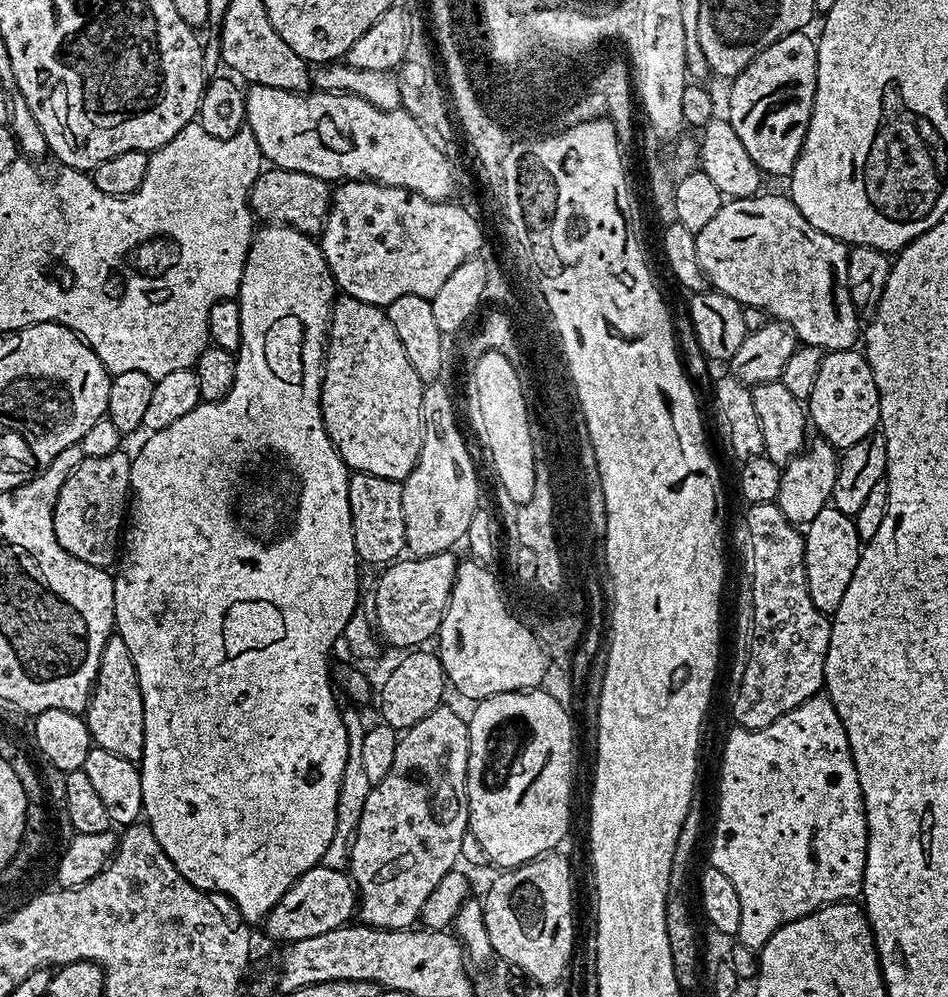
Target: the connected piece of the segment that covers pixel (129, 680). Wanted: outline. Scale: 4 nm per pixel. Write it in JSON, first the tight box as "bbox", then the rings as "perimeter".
{"bbox":[86,634,144,762],"perimeter":[[[119,634],[109,636],[102,650],[96,687],[92,690],[92,699],[88,701],[86,719],[95,747],[110,750],[110,754],[118,754],[118,758],[137,762],[142,759],[144,749],[142,690],[138,682],[134,658],[130,658],[130,650],[126,642],[122,642]]]}

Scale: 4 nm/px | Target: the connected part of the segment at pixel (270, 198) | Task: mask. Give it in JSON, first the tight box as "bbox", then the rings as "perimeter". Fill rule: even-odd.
{"bbox":[249,166,331,238],"perimeter":[[[272,166],[263,169],[255,180],[249,193],[249,207],[259,221],[262,219],[262,222],[268,224],[283,224],[314,238],[324,228],[324,220],[331,204],[331,189],[329,181],[314,175]]]}

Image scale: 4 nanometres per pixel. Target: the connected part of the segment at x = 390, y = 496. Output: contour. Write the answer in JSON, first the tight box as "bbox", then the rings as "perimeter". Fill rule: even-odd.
{"bbox":[348,472,406,566],"perimeter":[[[352,472],[348,478],[350,498],[350,522],[354,530],[354,550],[357,561],[387,566],[403,557],[406,552],[406,518],[402,514],[403,483],[390,478],[378,478],[378,474]]]}

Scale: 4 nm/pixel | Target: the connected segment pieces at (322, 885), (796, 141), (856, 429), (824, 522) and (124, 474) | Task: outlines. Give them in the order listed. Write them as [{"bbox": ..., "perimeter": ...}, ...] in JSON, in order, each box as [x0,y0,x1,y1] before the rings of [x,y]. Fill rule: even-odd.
[{"bbox":[262,866,358,942],"perimeter":[[[317,866],[306,870],[282,894],[278,903],[269,910],[262,921],[262,929],[272,940],[291,942],[302,938],[314,938],[314,934],[326,934],[326,930],[343,928],[357,915],[358,897],[351,875],[339,868]]]},{"bbox":[727,31,818,177],"perimeter":[[[807,31],[791,32],[778,38],[729,83],[727,120],[746,153],[767,175],[791,177],[806,138],[818,74],[817,41],[808,35]]]},{"bbox":[806,351,880,450],"perimeter":[[[825,351],[822,366],[818,366],[818,378],[814,378],[814,390],[808,395],[806,411],[813,429],[821,432],[823,439],[837,450],[862,442],[880,423],[880,399],[878,386],[874,386],[874,374],[866,362],[863,351]]]},{"bbox":[804,508,862,614],"perimeter":[[[823,508],[808,525],[804,532],[804,565],[806,566],[806,586],[810,590],[810,602],[818,606],[818,610],[831,614],[842,606],[842,598],[846,595],[846,586],[850,586],[850,578],[854,578],[854,570],[858,566],[862,541],[856,521],[837,508]]]},{"bbox":[54,450,132,568],"perimeter":[[[118,450],[97,458],[85,456],[63,483],[55,503],[54,532],[58,544],[72,557],[99,568],[111,567],[120,552],[132,481],[131,455],[126,452]]]}]

